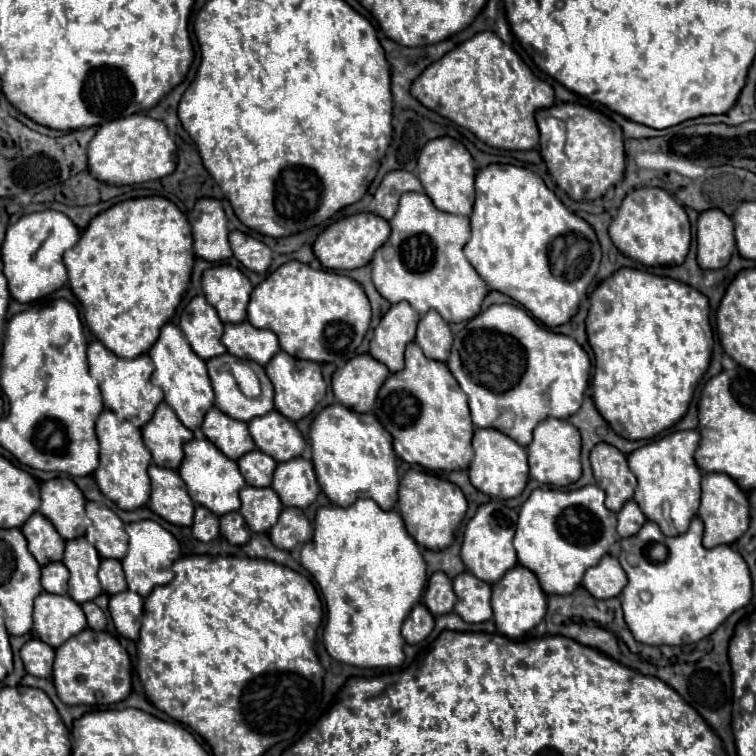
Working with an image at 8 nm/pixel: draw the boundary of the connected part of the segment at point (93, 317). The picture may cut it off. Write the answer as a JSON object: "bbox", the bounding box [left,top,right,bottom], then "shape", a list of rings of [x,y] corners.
{"bbox":[64,196,194,358],"shape":[[[150,196],[120,202],[98,214],[84,230],[78,244],[64,252],[70,288],[82,304],[84,320],[94,336],[116,356],[134,358],[146,354],[158,340],[160,328],[172,318],[186,292],[194,264],[192,230],[186,216],[166,198]]]}

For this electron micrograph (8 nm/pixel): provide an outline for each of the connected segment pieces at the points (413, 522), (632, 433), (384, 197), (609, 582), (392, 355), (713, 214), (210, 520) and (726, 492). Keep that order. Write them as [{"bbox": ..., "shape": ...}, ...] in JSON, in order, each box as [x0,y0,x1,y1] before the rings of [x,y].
[{"bbox":[396,470,468,550],"shape":[[[408,470],[406,476],[400,480],[396,510],[402,516],[408,534],[420,546],[424,546],[428,550],[442,550],[452,544],[454,530],[462,522],[462,518],[468,510],[468,504],[466,504],[462,490],[456,484],[442,480],[434,474],[422,472],[422,470]]]},{"bbox":[586,268,712,440],"shape":[[[634,268],[616,270],[592,292],[586,332],[596,360],[592,378],[594,404],[618,436],[626,440],[654,438],[686,414],[692,394],[710,364],[712,328],[708,316],[708,298],[696,288]]]},{"bbox":[374,170,422,220],"shape":[[[394,170],[384,176],[374,198],[376,198],[376,214],[384,220],[390,220],[398,208],[398,200],[404,192],[422,192],[420,180],[406,170]]]},{"bbox":[582,554,626,600],"shape":[[[606,554],[594,568],[586,570],[582,584],[596,600],[616,598],[626,586],[626,572],[614,556]]]},{"bbox":[370,302,418,372],"shape":[[[408,302],[394,304],[380,320],[370,342],[370,356],[386,364],[390,372],[404,368],[404,350],[416,336],[418,314]]]},{"bbox":[696,208,736,268],"shape":[[[714,208],[700,214],[696,228],[700,268],[724,268],[730,262],[732,252],[736,250],[732,220],[722,210]]]},{"bbox":[192,506,218,542],"shape":[[[196,506],[192,534],[194,534],[194,538],[198,538],[202,542],[214,540],[218,536],[218,516],[214,516],[208,508]]]},{"bbox":[698,472,750,548],"shape":[[[712,472],[712,474],[702,476],[702,502],[700,502],[698,516],[704,522],[704,542],[702,544],[706,548],[714,548],[714,546],[720,546],[720,544],[730,546],[748,528],[750,504],[748,504],[744,490],[740,490],[738,484],[734,484],[734,480],[730,480],[730,476]]]}]

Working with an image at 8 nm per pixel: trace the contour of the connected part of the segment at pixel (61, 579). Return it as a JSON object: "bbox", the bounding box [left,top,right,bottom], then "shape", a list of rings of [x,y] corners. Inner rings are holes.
{"bbox":[42,562,68,594],"shape":[[[62,562],[42,568],[42,588],[50,594],[68,594],[68,568]]]}

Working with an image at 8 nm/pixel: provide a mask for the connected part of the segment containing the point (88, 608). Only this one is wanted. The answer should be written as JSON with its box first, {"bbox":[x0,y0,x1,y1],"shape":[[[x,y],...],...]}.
{"bbox":[82,602,106,630],"shape":[[[94,602],[82,604],[82,610],[84,610],[86,618],[88,618],[88,626],[90,628],[94,628],[94,630],[104,630],[106,628],[106,616]]]}

